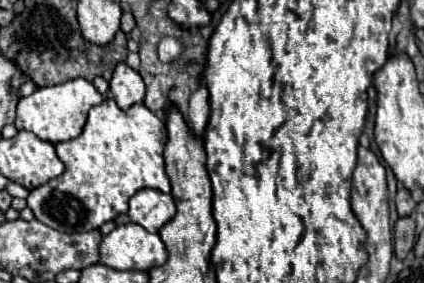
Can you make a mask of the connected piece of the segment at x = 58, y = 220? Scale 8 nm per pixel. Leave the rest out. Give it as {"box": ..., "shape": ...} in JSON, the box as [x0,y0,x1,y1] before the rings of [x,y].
{"box":[26,99,170,233],"shape":[[[104,99],[100,105],[90,109],[84,131],[76,139],[54,145],[66,171],[42,187],[32,189],[26,199],[28,207],[34,211],[38,221],[62,233],[98,229],[102,223],[126,213],[128,199],[136,191],[150,187],[170,193],[170,181],[164,171],[162,157],[164,145],[164,121],[148,107],[138,103],[124,113],[114,99]]]}

